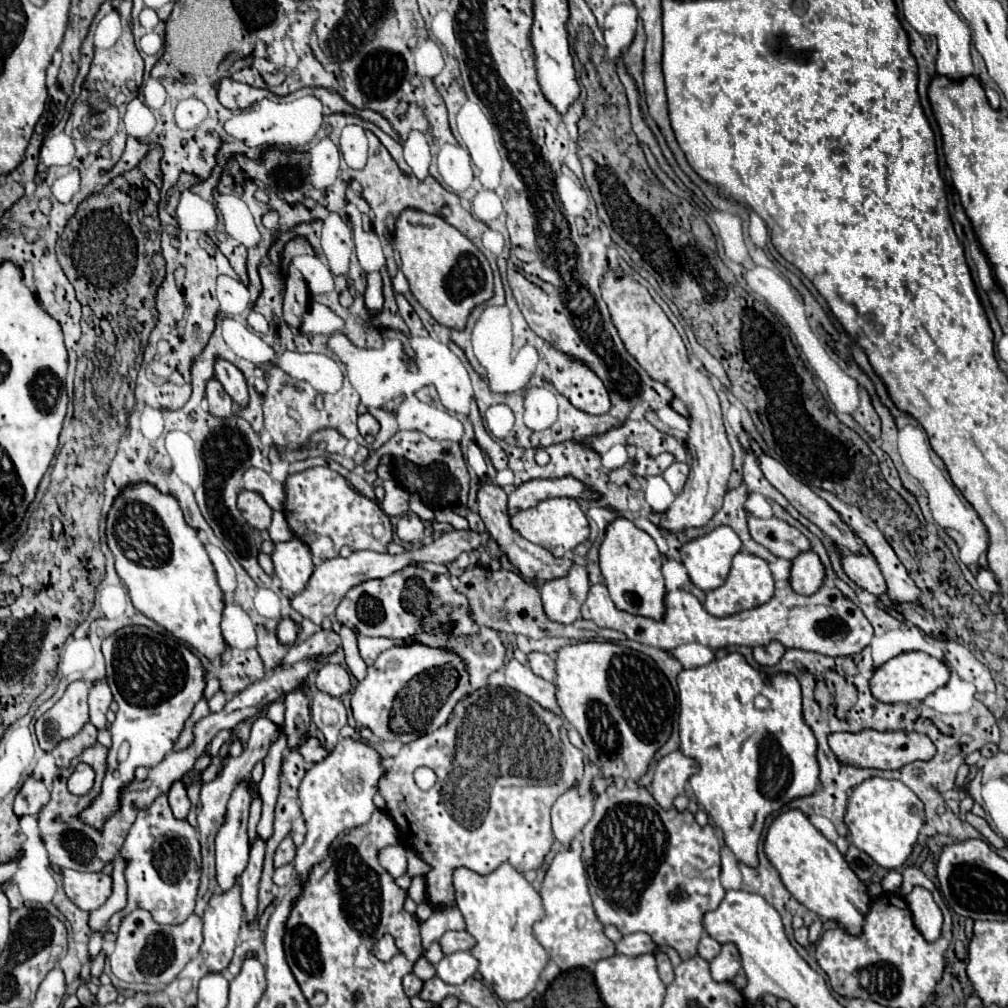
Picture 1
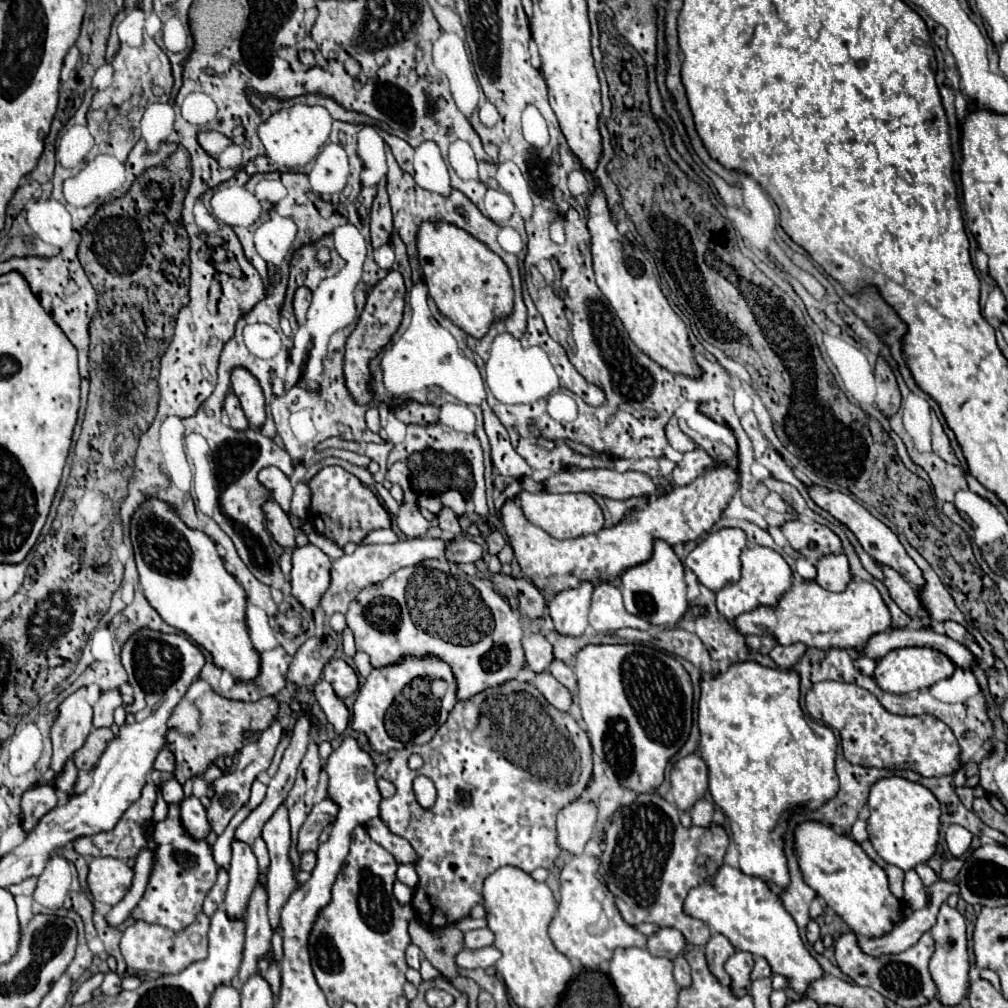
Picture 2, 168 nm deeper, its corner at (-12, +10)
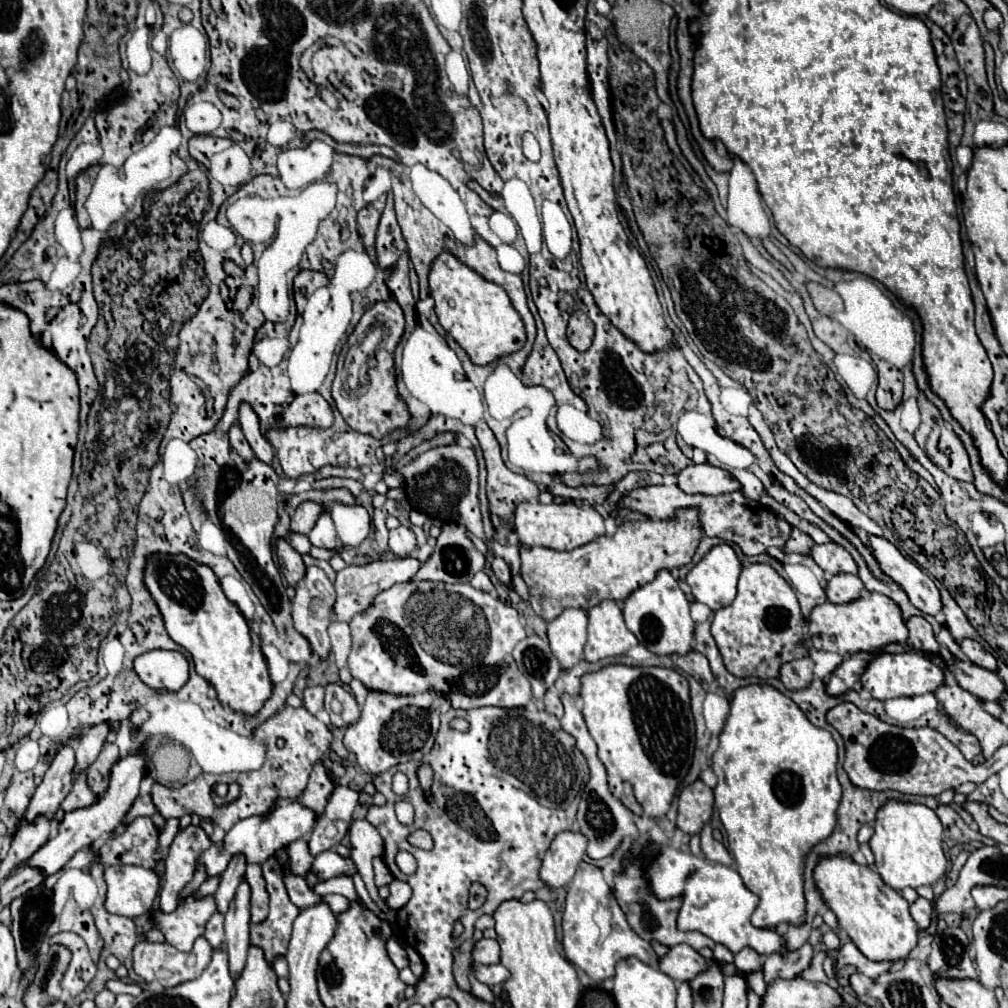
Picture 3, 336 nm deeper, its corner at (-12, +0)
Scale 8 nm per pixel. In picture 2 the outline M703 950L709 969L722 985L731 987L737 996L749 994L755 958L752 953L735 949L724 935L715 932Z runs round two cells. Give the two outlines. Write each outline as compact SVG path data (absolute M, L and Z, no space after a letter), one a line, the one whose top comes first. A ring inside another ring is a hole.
M713 932L703 950L705 951L708 966L713 975L718 978L718 981L722 985L730 986L731 977L726 972L724 965L728 957L731 957L737 949L732 946L732 943L724 935Z
M737 950L726 960L724 968L731 977L732 992L737 996L749 994L751 988L750 973L755 956L750 952Z

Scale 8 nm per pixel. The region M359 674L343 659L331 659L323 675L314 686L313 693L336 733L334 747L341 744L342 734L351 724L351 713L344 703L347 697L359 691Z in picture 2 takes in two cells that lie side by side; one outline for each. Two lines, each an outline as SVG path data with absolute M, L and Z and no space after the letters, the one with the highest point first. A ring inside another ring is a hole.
M331 659L323 669L323 678L332 685L334 692L340 699L359 691L359 674L343 659Z
M321 678L312 689L322 712L336 733L334 747L338 747L341 744L340 737L351 724L351 713L344 700L336 695L328 681Z

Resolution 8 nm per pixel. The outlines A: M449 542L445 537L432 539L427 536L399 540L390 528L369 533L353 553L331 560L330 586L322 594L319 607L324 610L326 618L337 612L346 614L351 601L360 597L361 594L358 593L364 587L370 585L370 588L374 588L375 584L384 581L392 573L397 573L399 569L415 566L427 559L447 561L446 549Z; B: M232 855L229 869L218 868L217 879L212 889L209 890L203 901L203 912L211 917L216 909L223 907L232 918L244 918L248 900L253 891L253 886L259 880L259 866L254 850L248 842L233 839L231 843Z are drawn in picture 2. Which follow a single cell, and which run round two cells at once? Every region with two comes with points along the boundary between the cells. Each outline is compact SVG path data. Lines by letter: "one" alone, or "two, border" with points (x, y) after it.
A: two, border (399, 540), (391, 543), (363, 544)
B: two, border (227, 870), (228, 882), (222, 906)

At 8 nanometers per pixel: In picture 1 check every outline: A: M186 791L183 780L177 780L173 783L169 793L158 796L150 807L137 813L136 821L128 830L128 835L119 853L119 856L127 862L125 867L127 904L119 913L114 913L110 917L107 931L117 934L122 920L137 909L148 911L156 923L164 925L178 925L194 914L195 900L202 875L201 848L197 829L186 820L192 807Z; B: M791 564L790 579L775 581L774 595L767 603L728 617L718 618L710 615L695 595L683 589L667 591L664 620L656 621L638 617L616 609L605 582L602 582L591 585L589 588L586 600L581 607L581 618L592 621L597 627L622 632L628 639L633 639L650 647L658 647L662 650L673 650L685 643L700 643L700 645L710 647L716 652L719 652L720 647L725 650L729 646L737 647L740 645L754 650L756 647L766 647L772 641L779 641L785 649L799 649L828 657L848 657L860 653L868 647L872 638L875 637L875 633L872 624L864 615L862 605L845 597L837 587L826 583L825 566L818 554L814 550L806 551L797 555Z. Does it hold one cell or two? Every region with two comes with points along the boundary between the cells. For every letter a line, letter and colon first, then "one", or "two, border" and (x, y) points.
A: two, border (167, 794), (166, 798), (173, 816), (185, 820)
B: two, border (789, 580), (789, 585), (796, 592), (805, 595), (812, 594), (825, 583)

